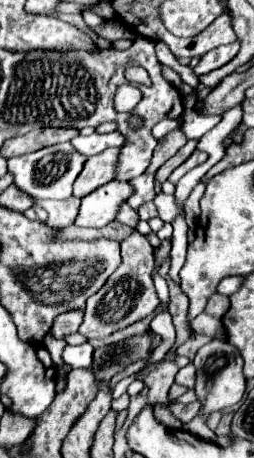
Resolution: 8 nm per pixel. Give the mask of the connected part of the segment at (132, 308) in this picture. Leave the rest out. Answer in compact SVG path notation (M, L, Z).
M122 205L118 217L118 221L130 225L134 231L130 237L126 237L122 243L120 243L120 249L122 249L122 263L120 267L110 275L110 279L106 281L106 285L94 293L94 297L90 297L86 301L86 313L84 313L84 323L80 325L80 333L88 339L92 337L108 337L112 335L114 331L120 331L140 319L144 319L146 315L150 315L158 305L158 295L156 295L156 289L154 289L154 283L152 283L152 271L154 271L154 249L152 245L148 243L148 239L144 235L138 233L136 225L140 221L138 213L134 209L126 205Z

